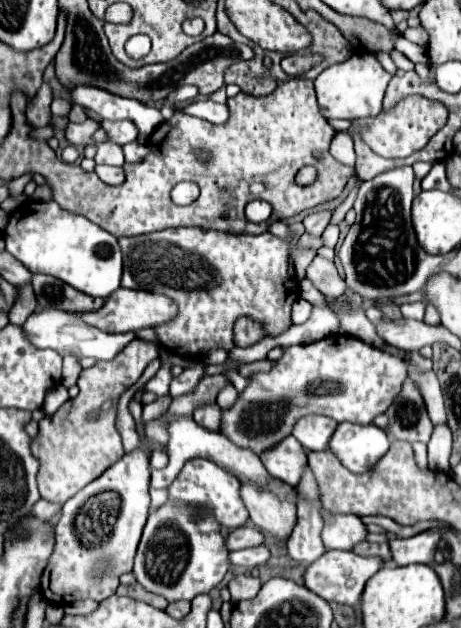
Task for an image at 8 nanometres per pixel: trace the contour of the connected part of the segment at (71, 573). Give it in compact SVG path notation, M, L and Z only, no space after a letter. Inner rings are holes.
M140 433L140 447L126 453L110 465L98 479L88 483L78 495L66 501L56 523L56 545L48 561L50 581L42 581L42 595L54 605L68 605L78 599L104 601L116 593L118 579L132 571L132 561L150 507L150 467L148 467L148 439ZM100 557L110 557L112 569L102 577L94 577L94 563ZM48 589L52 595L48 595Z

